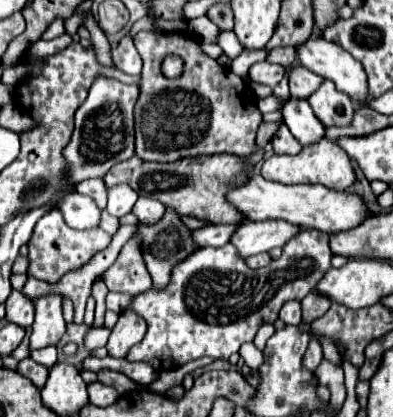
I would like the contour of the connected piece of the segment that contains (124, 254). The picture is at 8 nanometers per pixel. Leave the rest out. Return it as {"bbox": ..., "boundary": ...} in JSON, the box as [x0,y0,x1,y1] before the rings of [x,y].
{"bbox":[101,223,153,295],"boundary":[[[137,223],[137,231],[123,245],[117,261],[101,275],[105,285],[109,287],[109,291],[137,295],[137,293],[147,291],[153,285],[153,281],[149,279],[149,271],[145,267],[145,261],[141,259],[139,227],[141,227],[141,223]]]}

